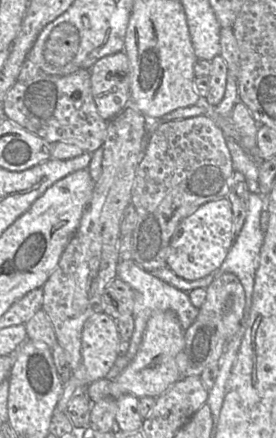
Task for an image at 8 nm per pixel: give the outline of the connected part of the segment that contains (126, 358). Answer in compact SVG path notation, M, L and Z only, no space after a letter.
M133 260L119 261L117 264L117 276L124 282L128 283L134 292L134 308L133 308L133 318L134 318L134 331L129 340L129 347L124 355L118 356L115 360L114 365L110 371L105 376L108 380L114 380L125 367L133 360L138 348L141 344L142 337L146 328L146 324L152 313L156 310L171 310L173 311L181 324L183 330L187 330L189 326L194 322L199 314L199 308L195 307L189 298L189 293L182 291L167 282L157 278L150 272L145 271L139 265L137 265Z

